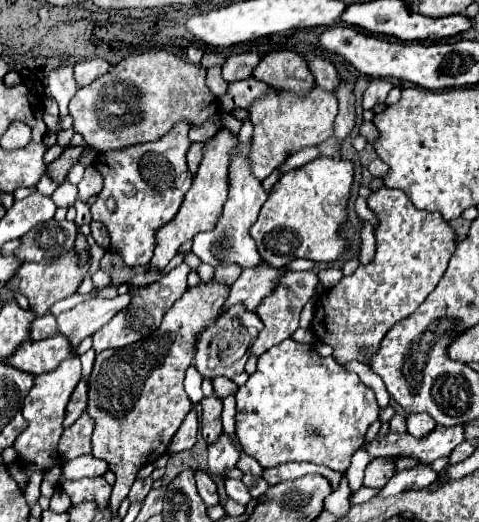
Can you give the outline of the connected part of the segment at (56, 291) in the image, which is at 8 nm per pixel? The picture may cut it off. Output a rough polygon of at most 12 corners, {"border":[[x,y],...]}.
{"border":[[75,251],[17,271],[19,293],[41,317],[87,275]]}

